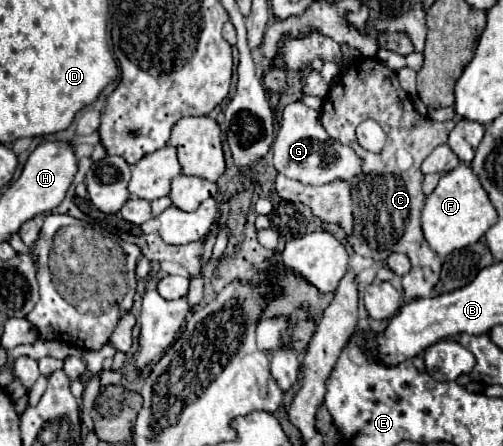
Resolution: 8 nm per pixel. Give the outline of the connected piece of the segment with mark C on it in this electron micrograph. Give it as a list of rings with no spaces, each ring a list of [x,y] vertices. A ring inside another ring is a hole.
[[[373,57],[361,59],[361,63],[351,63],[337,75],[331,91],[325,95],[319,121],[333,139],[357,151],[357,155],[363,159],[363,173],[353,181],[339,181],[323,187],[301,185],[299,181],[291,181],[283,175],[277,175],[277,195],[281,199],[311,207],[311,211],[321,221],[341,225],[347,233],[349,245],[355,249],[355,253],[363,257],[383,261],[395,251],[405,253],[411,261],[411,271],[401,279],[405,299],[427,297],[439,281],[439,271],[443,262],[427,245],[419,223],[419,215],[425,205],[425,193],[421,189],[421,163],[437,145],[447,143],[447,137],[455,127],[455,121],[425,121],[415,111],[409,95],[401,91],[397,73]],[[365,119],[379,121],[379,125],[387,133],[387,145],[377,155],[365,151],[357,143],[355,129]]]

